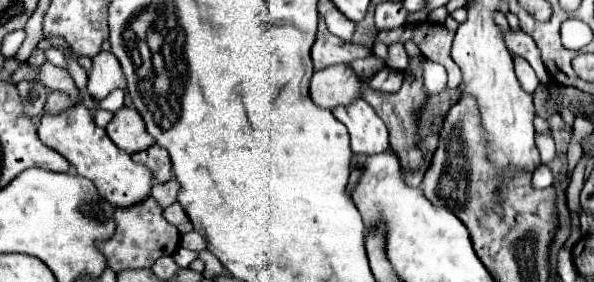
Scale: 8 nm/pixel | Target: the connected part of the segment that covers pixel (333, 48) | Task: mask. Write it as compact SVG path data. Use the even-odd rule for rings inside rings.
M320 17L316 41L312 45L312 61L314 61L316 71L330 67L330 65L338 65L338 63L350 63L352 59L366 57L368 53L370 53L370 49L366 49L364 45L358 45L358 43L346 45L340 37L332 35L328 31L324 19Z

